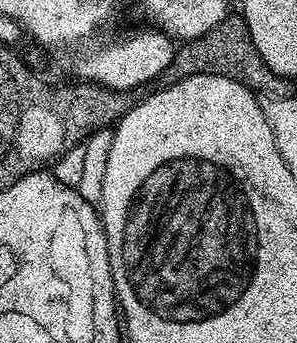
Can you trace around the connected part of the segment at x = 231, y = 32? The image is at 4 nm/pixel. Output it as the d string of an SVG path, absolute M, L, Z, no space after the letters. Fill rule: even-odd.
M228 18L201 39L188 40L182 46L176 47L175 57L167 67L165 76L166 79L169 78L168 81L174 82L206 72L216 76L228 76L252 90L268 88L269 91L275 92L278 90L279 84L281 85L280 77L275 76L273 70L269 70L265 66L261 54L257 54L247 33L247 26L239 18L235 18L235 20Z

